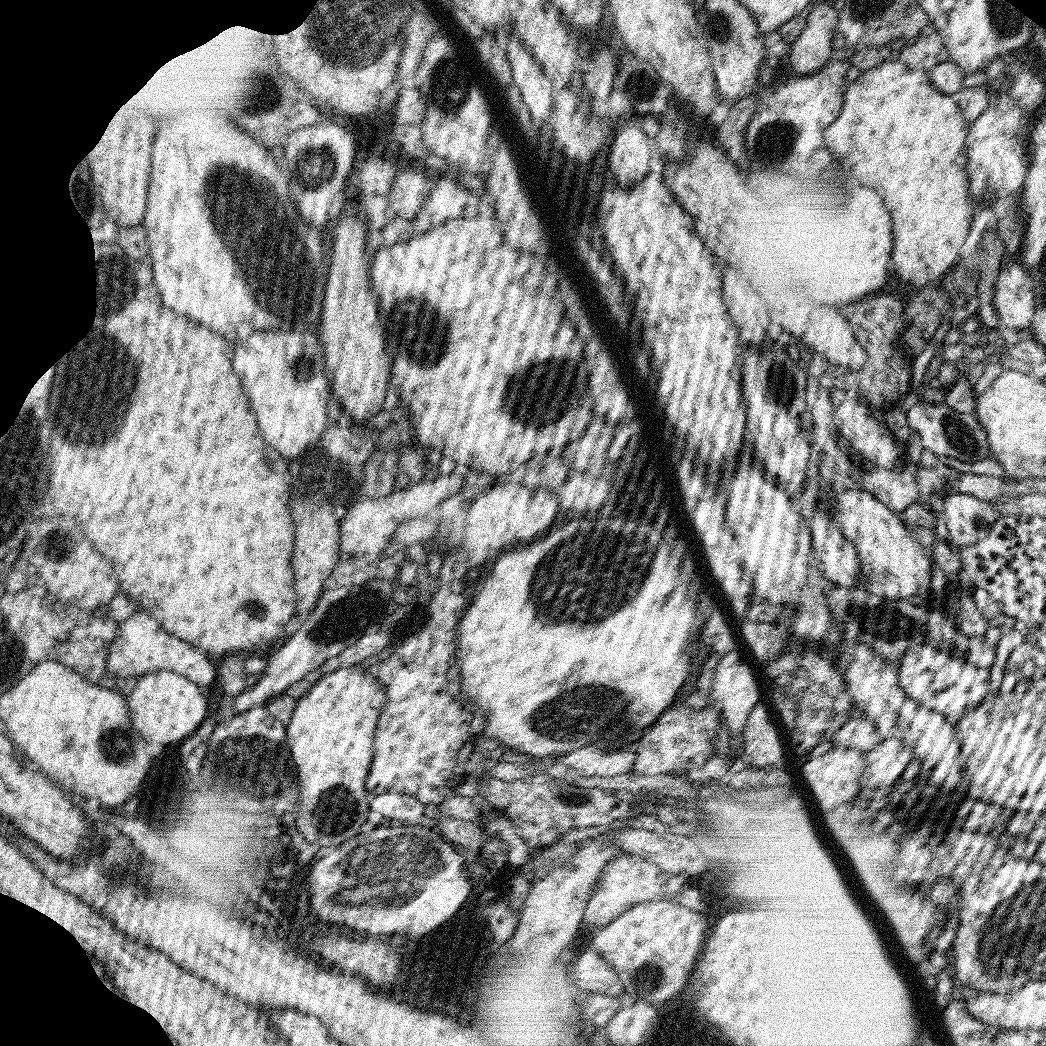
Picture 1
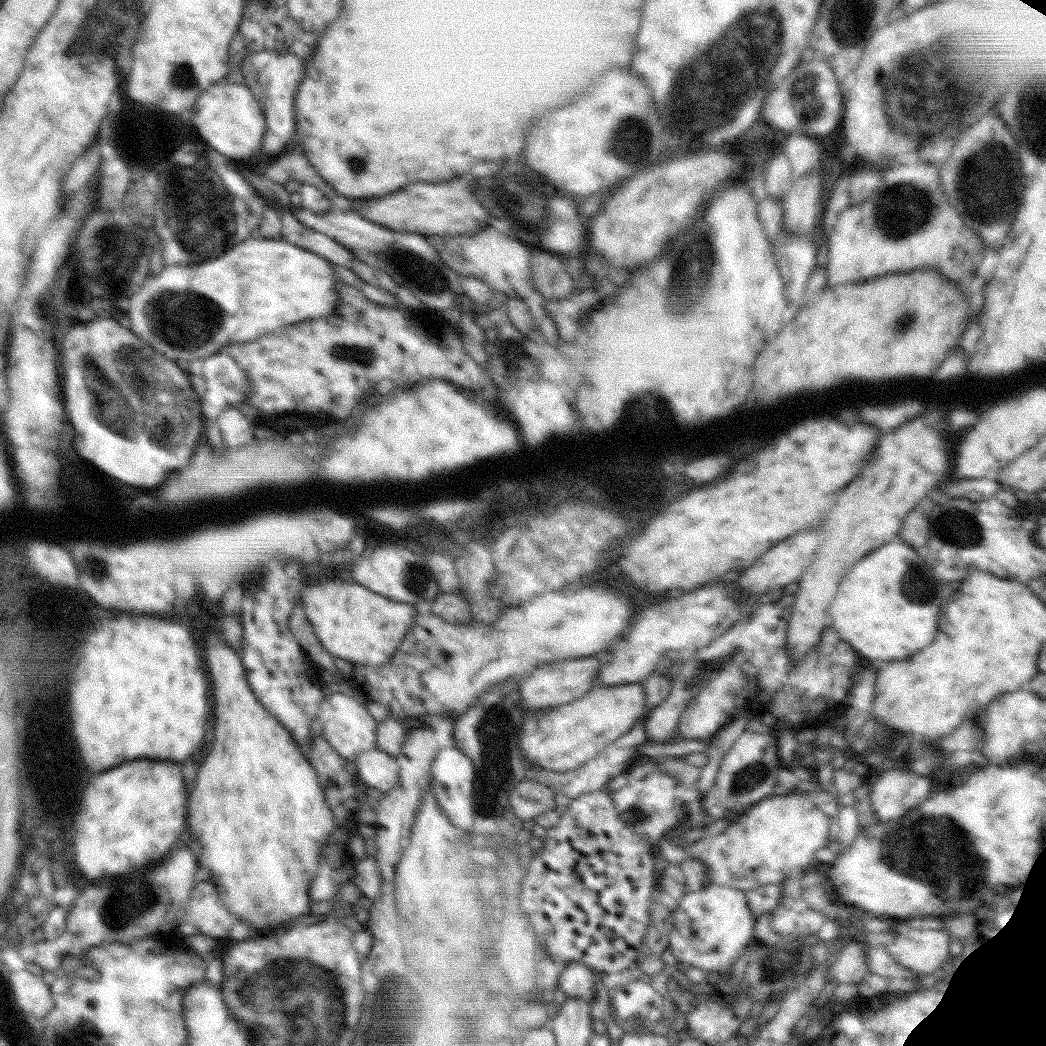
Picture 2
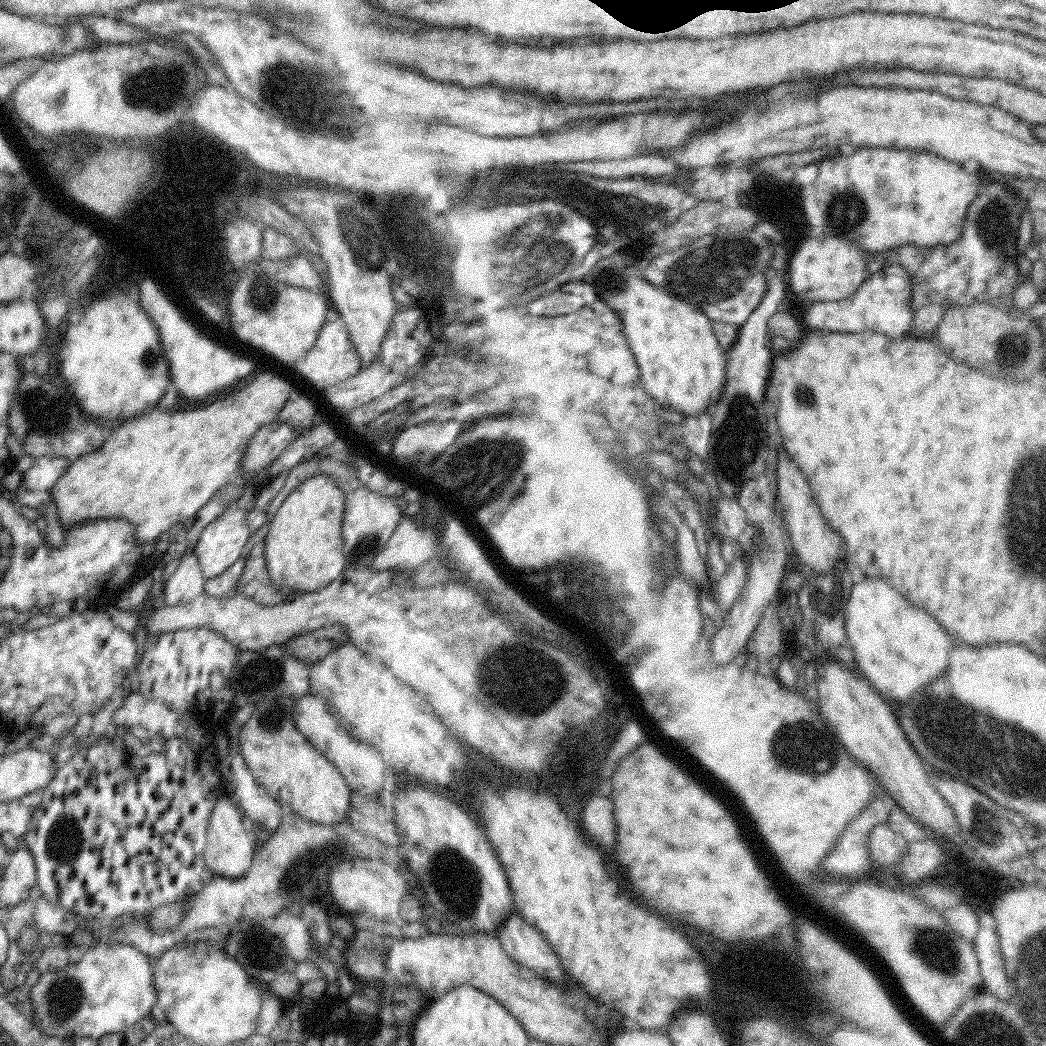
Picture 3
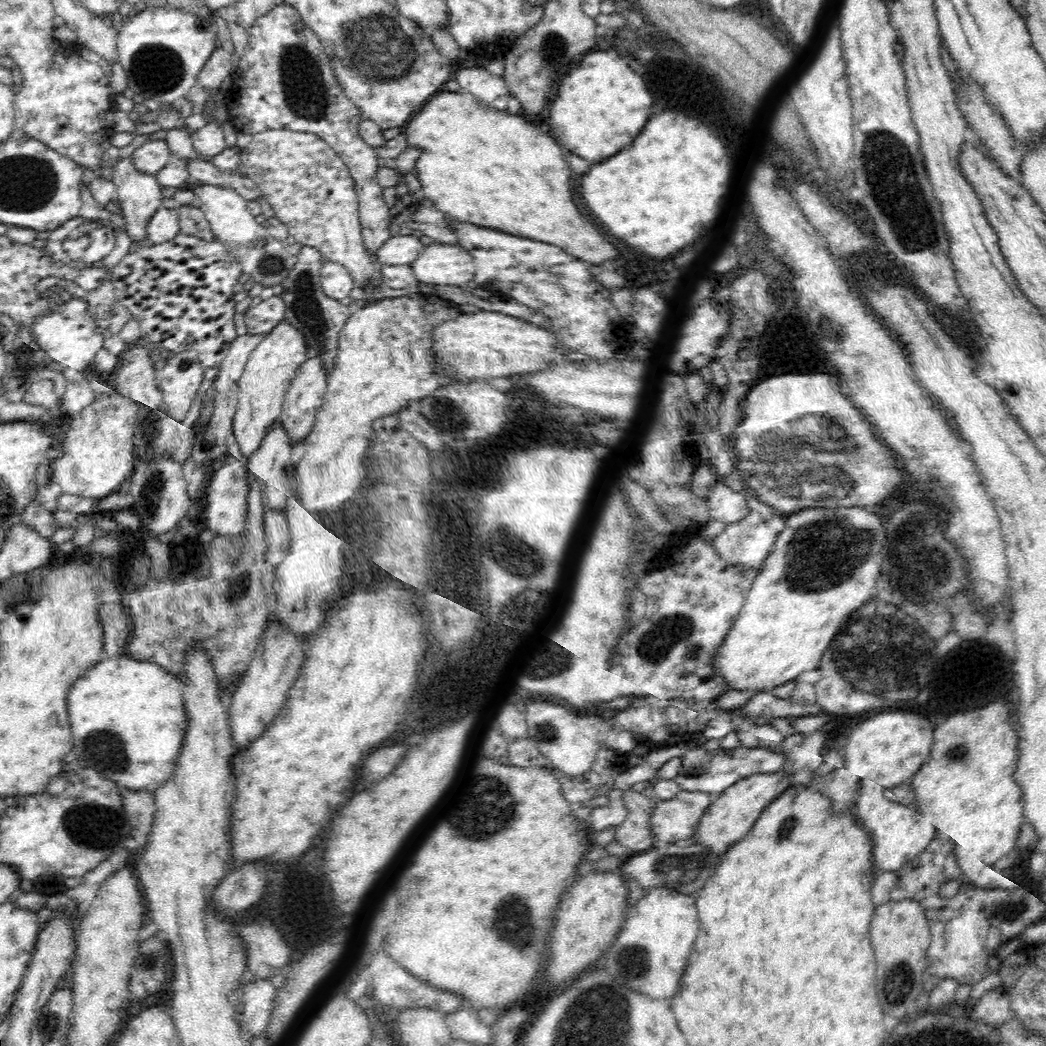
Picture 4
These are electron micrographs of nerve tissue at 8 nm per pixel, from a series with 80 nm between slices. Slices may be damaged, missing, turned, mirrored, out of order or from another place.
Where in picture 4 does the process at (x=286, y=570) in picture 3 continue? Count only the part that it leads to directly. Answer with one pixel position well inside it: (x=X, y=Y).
(x=489, y=343)

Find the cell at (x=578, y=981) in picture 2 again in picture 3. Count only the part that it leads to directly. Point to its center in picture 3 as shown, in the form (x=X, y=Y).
(x=19, y=876)

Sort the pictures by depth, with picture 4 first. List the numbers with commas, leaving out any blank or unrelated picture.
4, 2, 1, 3

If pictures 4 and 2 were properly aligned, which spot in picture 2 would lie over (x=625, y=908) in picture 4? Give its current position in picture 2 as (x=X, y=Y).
(x=600, y=203)

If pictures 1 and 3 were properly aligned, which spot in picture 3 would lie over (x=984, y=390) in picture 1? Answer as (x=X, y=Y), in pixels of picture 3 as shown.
(x=270, y=1011)

